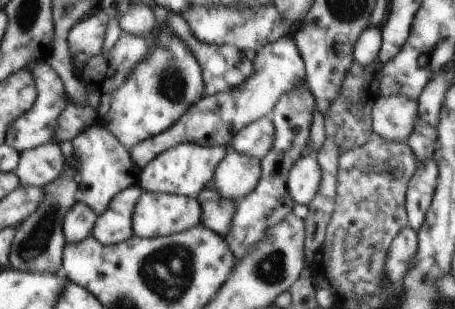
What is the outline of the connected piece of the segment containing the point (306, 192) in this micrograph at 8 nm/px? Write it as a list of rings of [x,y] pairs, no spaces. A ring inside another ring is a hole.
[[[304,153],[288,174],[288,193],[295,202],[308,205],[317,194],[321,179],[322,170],[315,154]]]

